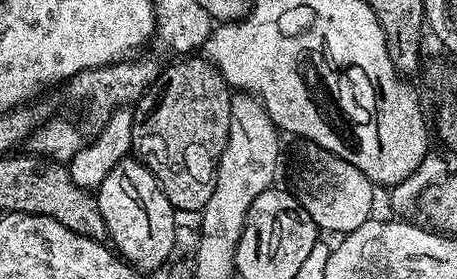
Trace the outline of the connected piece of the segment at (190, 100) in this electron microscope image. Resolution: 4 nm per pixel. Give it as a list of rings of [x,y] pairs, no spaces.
[[[182,58],[171,68],[163,67],[146,93],[133,105],[132,142],[130,147],[139,164],[143,164],[162,185],[162,192],[168,202],[179,213],[201,213],[202,208],[212,198],[214,176],[218,163],[224,154],[230,129],[230,98],[232,89],[214,65],[205,58]]]

